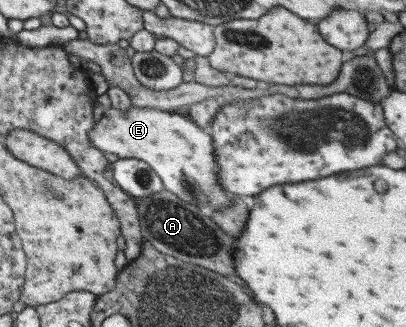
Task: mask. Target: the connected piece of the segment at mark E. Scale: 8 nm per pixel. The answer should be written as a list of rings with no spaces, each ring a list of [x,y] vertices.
[[[135,108],[104,109],[103,116],[88,133],[90,144],[103,153],[113,153],[119,159],[140,160],[149,165],[162,181],[165,191],[185,203],[198,207],[209,217],[212,211],[232,203],[231,194],[222,190],[217,179],[212,137],[195,122],[174,112]]]

